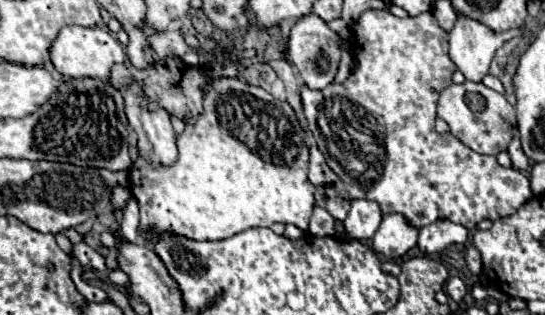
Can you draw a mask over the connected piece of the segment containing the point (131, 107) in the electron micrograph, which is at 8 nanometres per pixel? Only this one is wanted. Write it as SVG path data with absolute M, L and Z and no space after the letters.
M133 84L123 98L125 98L125 114L129 126L137 132L139 154L153 164L171 166L171 162L175 162L177 158L175 132L171 120L165 110L147 112L139 104L137 94L139 94L139 86Z

